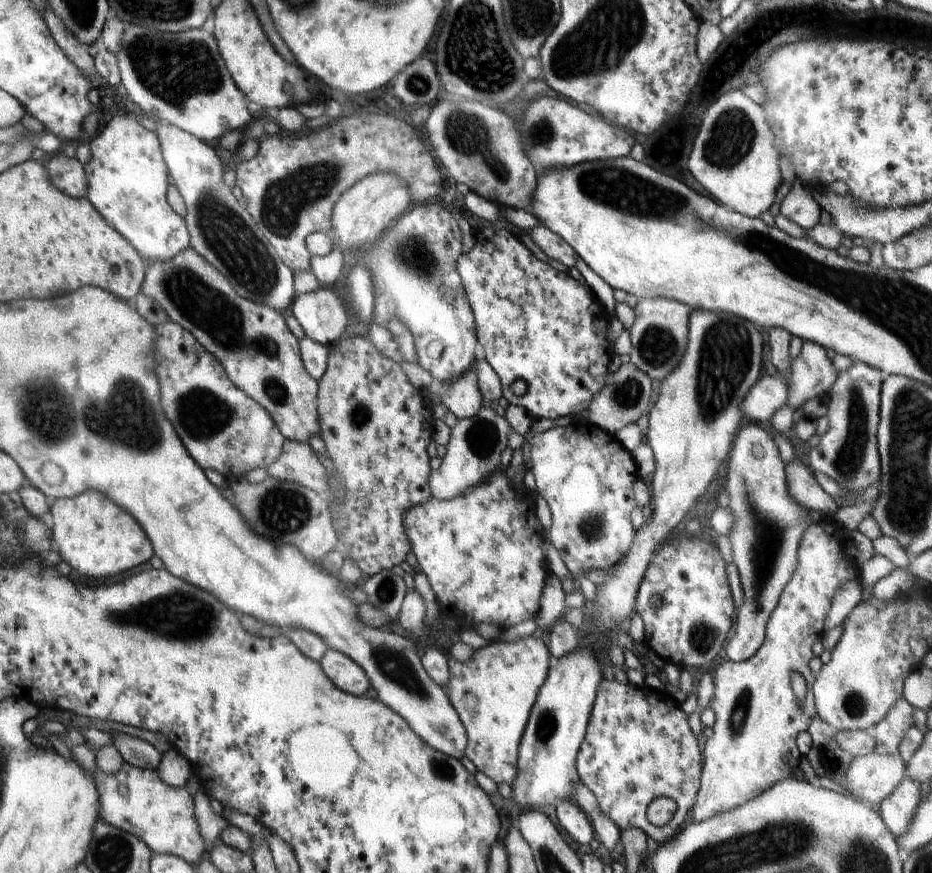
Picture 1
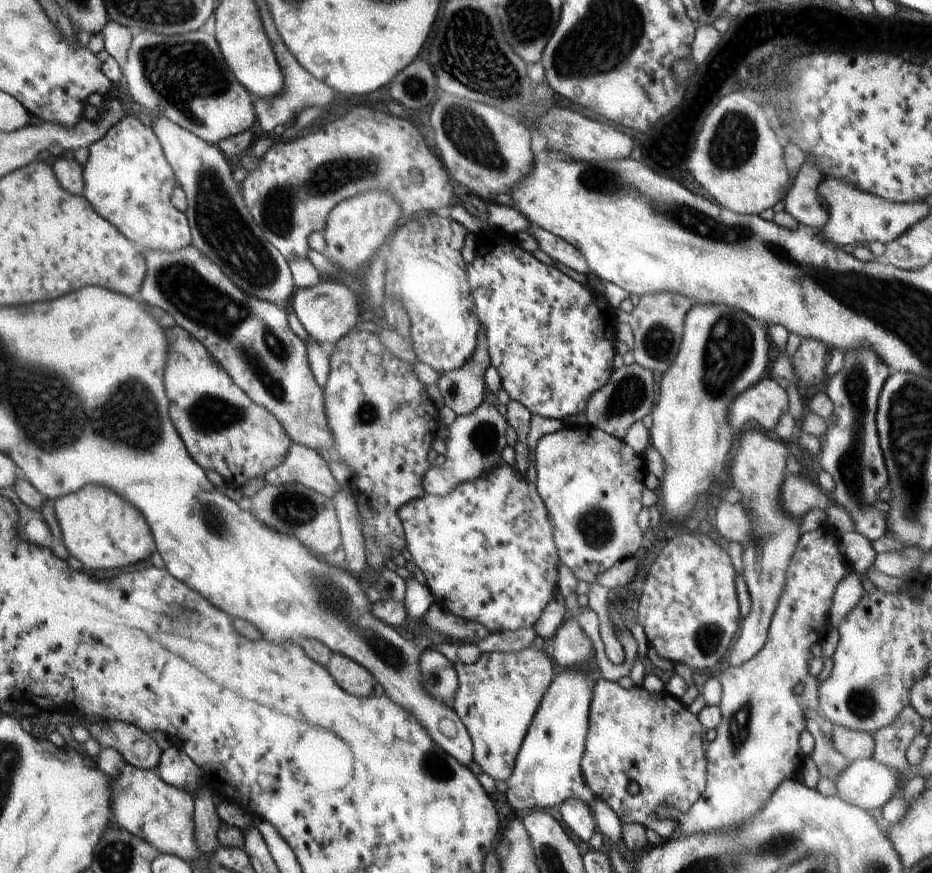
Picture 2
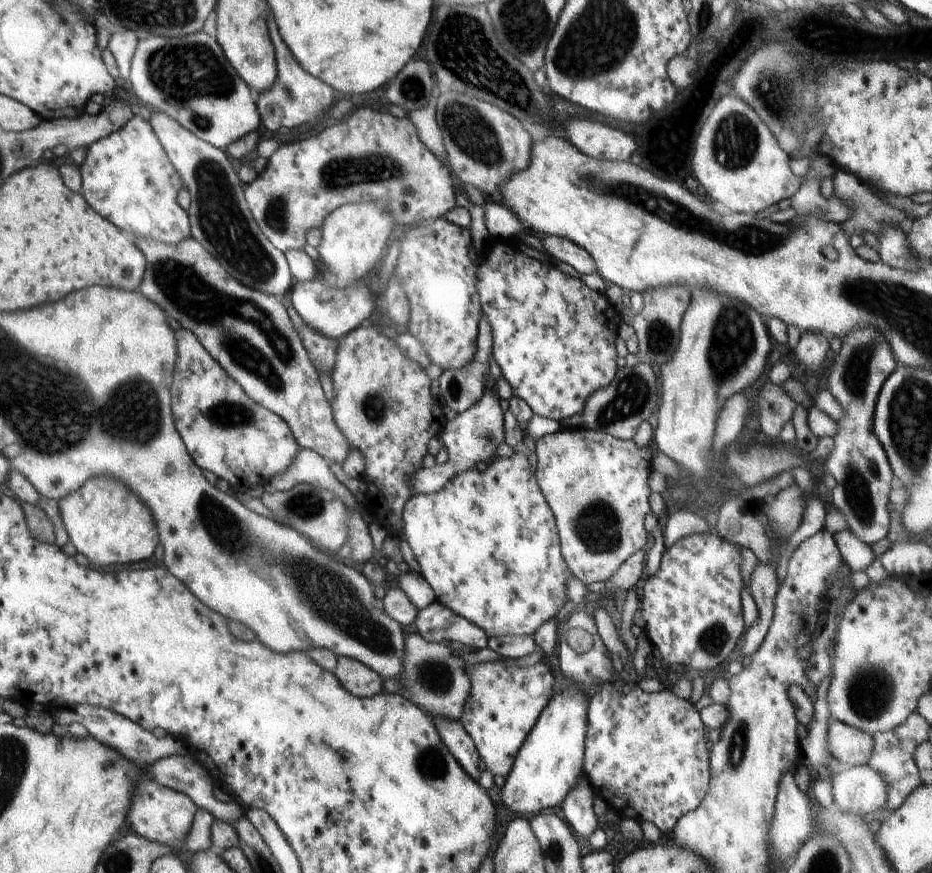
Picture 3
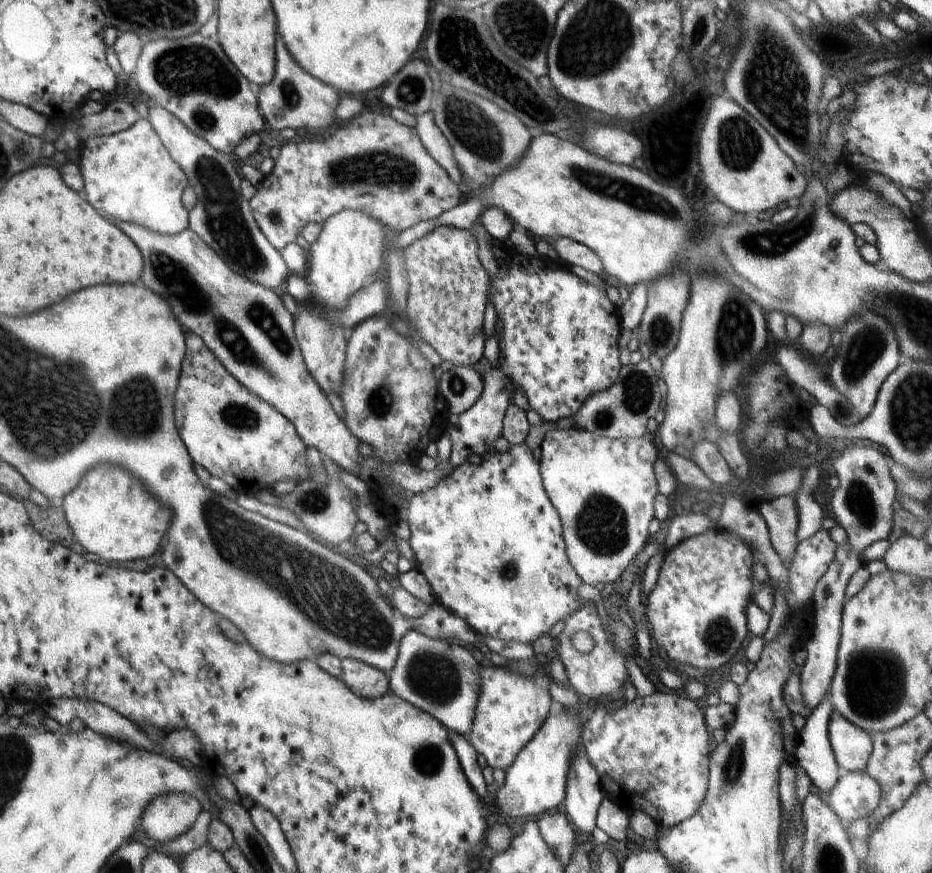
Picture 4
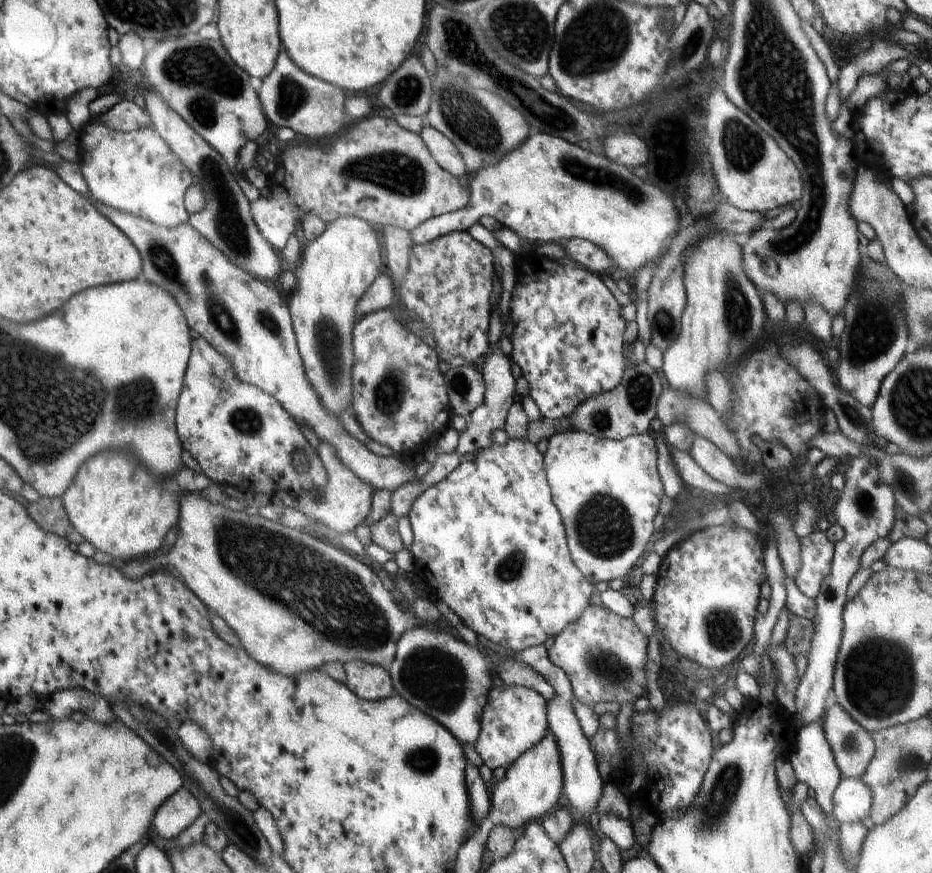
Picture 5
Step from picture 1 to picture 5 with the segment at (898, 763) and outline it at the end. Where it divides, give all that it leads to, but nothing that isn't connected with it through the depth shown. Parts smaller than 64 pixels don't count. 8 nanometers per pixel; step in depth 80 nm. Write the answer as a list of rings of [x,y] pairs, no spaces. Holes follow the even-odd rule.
[[[860,778],[841,779],[832,798],[833,814],[840,823],[858,823],[868,818],[871,800],[871,791]]]

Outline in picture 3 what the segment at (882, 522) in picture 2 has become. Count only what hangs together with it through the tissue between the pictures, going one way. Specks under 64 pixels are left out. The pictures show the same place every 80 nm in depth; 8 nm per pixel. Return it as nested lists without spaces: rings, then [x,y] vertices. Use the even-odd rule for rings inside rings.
[[[874,327],[854,329],[849,334],[842,335],[839,341],[840,350],[836,356],[834,366],[830,370],[830,376],[828,376],[828,388],[838,404],[845,408],[845,415],[837,423],[839,431],[833,437],[834,449],[827,456],[825,464],[827,472],[837,482],[832,489],[832,502],[834,502],[836,510],[839,510],[840,514],[844,516],[851,533],[862,542],[871,545],[887,538],[891,521],[890,513],[888,513],[888,498],[890,498],[890,492],[893,490],[892,478],[894,478],[894,473],[881,442],[871,431],[871,424],[882,385],[894,372],[898,364],[888,339]]]

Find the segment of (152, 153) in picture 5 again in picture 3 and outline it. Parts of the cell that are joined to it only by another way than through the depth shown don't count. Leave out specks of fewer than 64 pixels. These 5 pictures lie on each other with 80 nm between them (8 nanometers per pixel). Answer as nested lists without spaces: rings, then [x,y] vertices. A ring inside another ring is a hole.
[[[136,115],[120,130],[89,144],[86,152],[86,158],[79,167],[83,180],[81,194],[102,218],[109,220],[128,236],[134,235],[170,244],[179,243],[191,236],[188,213],[177,201],[178,193],[183,187],[181,176],[166,156],[164,147],[154,134],[149,121]]]

